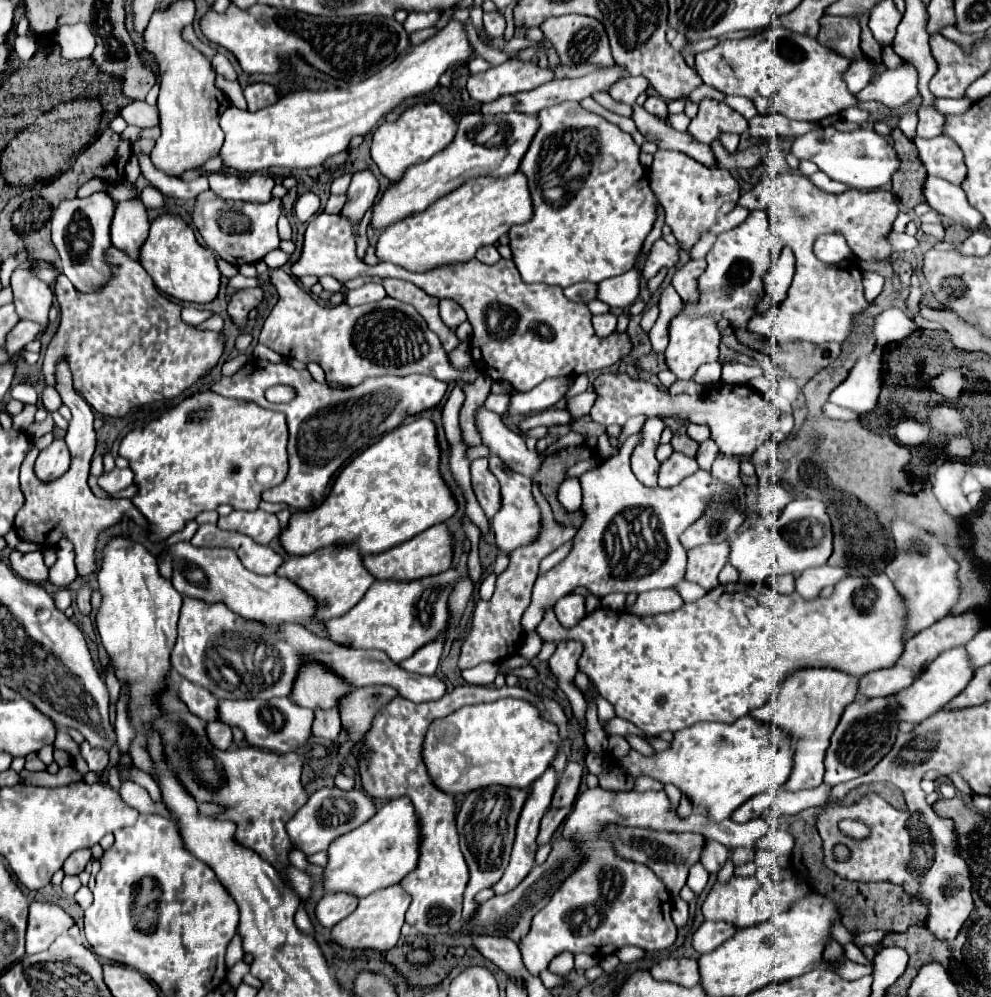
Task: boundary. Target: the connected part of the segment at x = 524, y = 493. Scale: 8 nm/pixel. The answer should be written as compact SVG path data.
M489 455L489 471L499 479L501 497L503 497L501 511L491 521L491 529L495 533L497 547L511 553L517 547L535 543L539 537L539 531L541 531L541 511L531 493L531 479L515 473L515 471L507 471L507 467L503 467L503 461L497 455Z

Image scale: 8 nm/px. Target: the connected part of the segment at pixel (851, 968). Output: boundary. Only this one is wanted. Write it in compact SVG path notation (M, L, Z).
M845 961L843 967L837 967L837 969L835 969L835 973L841 975L843 979L847 979L847 981L857 981L857 979L869 975L869 973L871 973L871 967L857 965L857 963L853 963L853 961Z

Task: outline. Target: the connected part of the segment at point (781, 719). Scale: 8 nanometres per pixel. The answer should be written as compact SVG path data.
M805 667L793 671L781 687L777 687L775 695L767 701L767 705L759 707L751 713L751 717L769 723L783 723L785 731L791 731L795 737L795 759L793 759L793 773L791 779L783 785L787 791L801 791L801 789L815 789L823 783L823 757L829 747L829 737L835 731L845 707L855 701L859 689L859 677L847 675L835 669L819 669L819 667Z

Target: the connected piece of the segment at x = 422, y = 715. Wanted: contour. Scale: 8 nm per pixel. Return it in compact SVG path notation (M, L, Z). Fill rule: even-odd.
M504 686L502 689L455 687L453 691L445 693L441 699L419 703L419 705L397 697L377 713L371 731L363 739L363 747L357 745L357 749L361 749L359 759L361 759L363 789L373 799L387 799L387 801L407 795L413 801L415 811L419 815L421 831L423 831L421 857L419 857L417 869L401 881L401 887L413 897L411 907L405 915L405 921L411 927L415 927L421 935L429 935L429 937L449 935L459 927L461 899L463 899L463 891L469 881L469 869L467 869L467 863L459 849L453 795L439 791L435 787L435 783L431 783L431 777L427 775L427 767L423 763L421 749L423 749L425 733L435 719L447 717L453 711L457 711L459 707L475 705L475 703L483 703L483 701L495 701L495 699L504 697L525 699L535 703L538 709L543 709L540 698L520 686Z

